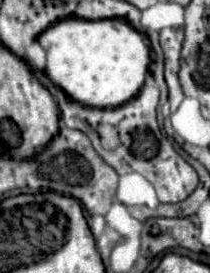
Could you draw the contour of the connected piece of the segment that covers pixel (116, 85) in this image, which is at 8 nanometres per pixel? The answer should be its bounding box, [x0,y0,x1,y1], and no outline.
[38,19,150,107]

